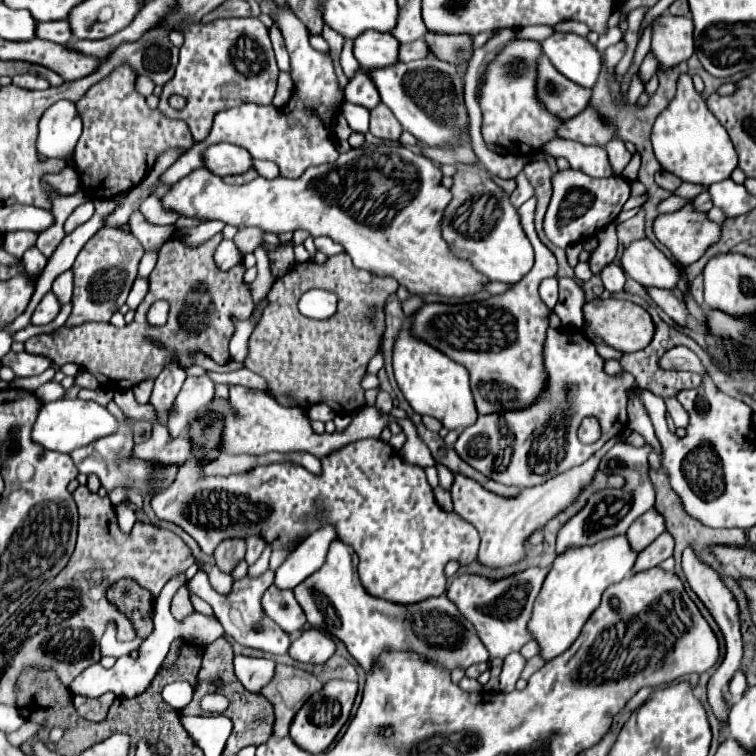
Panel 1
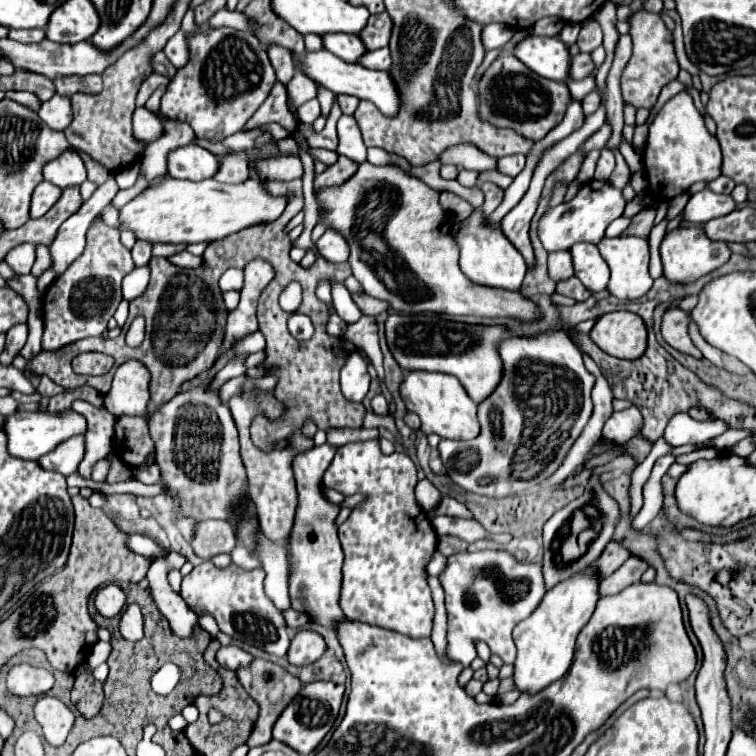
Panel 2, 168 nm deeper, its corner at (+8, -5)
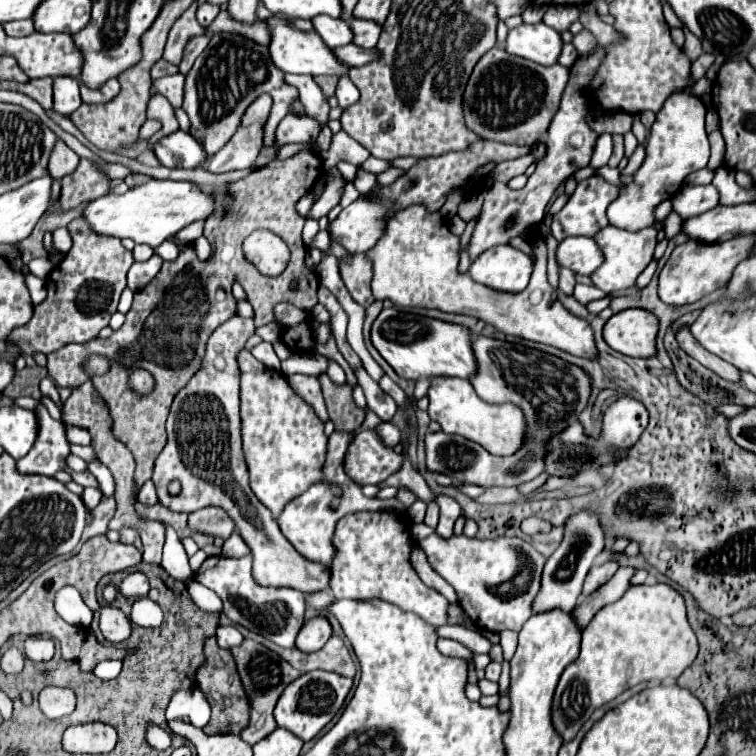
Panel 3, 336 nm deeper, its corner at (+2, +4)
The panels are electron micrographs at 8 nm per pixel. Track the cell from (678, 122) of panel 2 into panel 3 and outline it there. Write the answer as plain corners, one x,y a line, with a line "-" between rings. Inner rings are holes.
674,93
666,99
664,107
656,113
656,121
650,127
650,135
646,139
646,157
640,169
634,173
632,183
624,185
618,191
616,201
608,207
610,225
626,229
626,231
640,231
644,227
654,225
654,211
656,207
672,199
674,193
684,183
686,175
706,167
710,157
708,135
704,131
704,117
706,107
704,103
686,93

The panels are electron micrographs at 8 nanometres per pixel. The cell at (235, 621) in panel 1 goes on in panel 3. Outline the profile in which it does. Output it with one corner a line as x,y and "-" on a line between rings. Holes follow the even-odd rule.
224,555
208,557
200,571
196,573
196,579
212,589
224,603
222,611
224,615
238,623
244,625
246,629
264,635
266,639
274,641
280,647
292,647
294,639
304,623
304,613
306,613
306,601
304,593
288,587
260,587
254,577
252,577
252,557
242,557
242,559
230,559

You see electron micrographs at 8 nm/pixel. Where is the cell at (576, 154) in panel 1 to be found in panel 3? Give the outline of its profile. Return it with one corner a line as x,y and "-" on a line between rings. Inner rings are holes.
600,135
600,137
598,137
598,143
596,143
596,147
594,147
594,155
592,155
590,167
592,167
592,169
598,169
598,167
606,165
608,159
610,159
610,155
612,155
612,149
614,149
612,135

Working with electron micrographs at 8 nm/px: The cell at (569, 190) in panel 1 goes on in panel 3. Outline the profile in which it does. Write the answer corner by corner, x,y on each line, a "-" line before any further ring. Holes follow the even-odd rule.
592,175
584,181
578,183
574,195
568,199
568,203
552,217
552,235
556,241
562,241
570,235
584,235
584,237
594,237
600,229
608,225
606,209
608,205
618,197
618,187
604,181
600,175

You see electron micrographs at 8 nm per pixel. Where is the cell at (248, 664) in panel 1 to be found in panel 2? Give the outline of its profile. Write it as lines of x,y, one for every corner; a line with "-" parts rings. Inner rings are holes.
222,646
222,648
218,650
216,660
218,660
220,666
224,666
224,668
228,668
228,670
238,670
238,668
242,668
242,666
250,666
250,662
254,660
254,656
248,654
248,652
244,652
244,650
238,648
238,646

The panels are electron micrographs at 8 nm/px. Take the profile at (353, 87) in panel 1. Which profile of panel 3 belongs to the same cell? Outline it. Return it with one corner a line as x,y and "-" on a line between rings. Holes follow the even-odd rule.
348,75
340,77
338,87
336,87
336,99
338,99
338,105
340,105
342,109
346,109
346,107
354,105
354,103
358,101
358,97
360,97
360,91
358,91
358,87
350,81
350,77
348,77

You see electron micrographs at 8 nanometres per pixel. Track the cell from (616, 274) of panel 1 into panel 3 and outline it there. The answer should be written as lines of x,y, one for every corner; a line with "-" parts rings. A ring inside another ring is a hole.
568,237
556,247
556,261
580,275
590,275
604,261
598,245
590,237

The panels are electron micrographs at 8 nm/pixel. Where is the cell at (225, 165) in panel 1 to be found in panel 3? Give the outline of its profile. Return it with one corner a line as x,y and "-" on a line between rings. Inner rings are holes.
176,131
154,145
156,159
166,167
196,169
204,161
202,145
188,133

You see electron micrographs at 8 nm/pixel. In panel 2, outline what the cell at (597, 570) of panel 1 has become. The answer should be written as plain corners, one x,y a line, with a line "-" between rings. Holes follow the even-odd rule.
596,564
586,566
582,574
574,574
574,578
568,578
566,582
550,588
538,608
514,628
514,642
518,648
518,656
514,662
514,682
520,692
538,692
566,674
572,664
576,636
590,620
600,598
600,580
602,578
598,578

